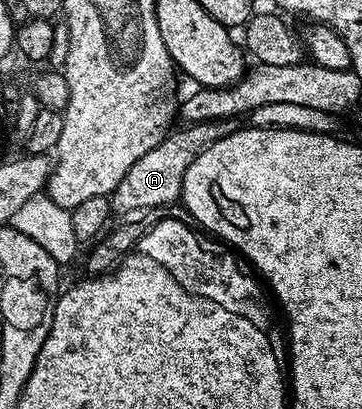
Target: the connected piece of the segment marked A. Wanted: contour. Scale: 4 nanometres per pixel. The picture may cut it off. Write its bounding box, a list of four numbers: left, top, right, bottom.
[113,118,237,216]

